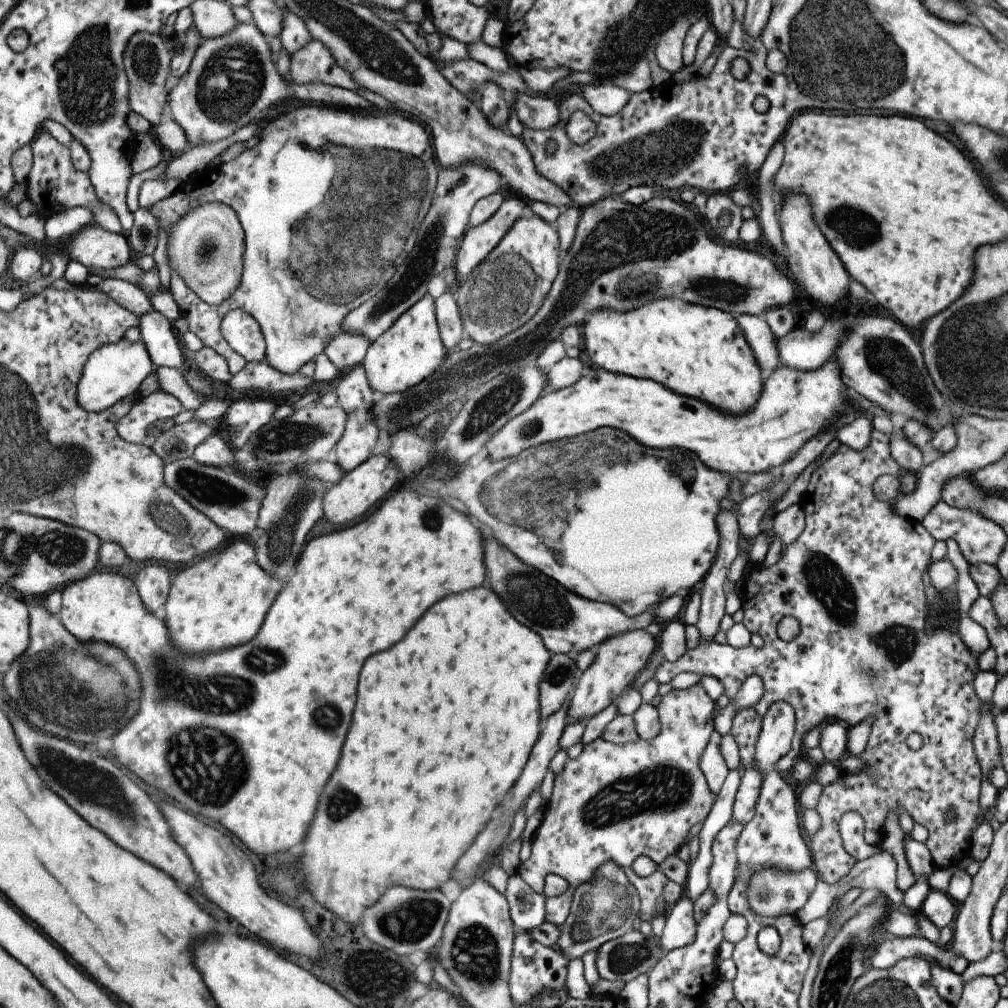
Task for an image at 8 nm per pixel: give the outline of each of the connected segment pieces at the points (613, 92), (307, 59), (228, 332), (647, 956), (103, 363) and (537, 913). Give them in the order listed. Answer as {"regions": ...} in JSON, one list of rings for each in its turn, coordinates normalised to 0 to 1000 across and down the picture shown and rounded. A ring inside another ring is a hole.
{"regions":[[[[572,83],[572,85],[576,87],[578,97],[582,99],[584,107],[596,115],[614,113],[626,95],[622,89],[610,87],[606,83],[592,83],[592,85],[590,83],[580,83],[580,85]]],[[[311,40],[305,48],[297,50],[291,58],[291,77],[293,83],[297,85],[307,85],[307,83],[322,83],[322,85],[332,85],[332,87],[342,87],[356,91],[360,85],[350,77],[348,71],[344,71],[336,62],[330,50],[318,42]]],[[[233,308],[221,317],[221,333],[233,349],[245,355],[247,361],[263,357],[263,335],[257,319],[243,308]]],[[[628,921],[616,931],[596,937],[590,944],[590,962],[594,968],[600,972],[616,972],[620,976],[644,966],[660,946],[648,927],[642,931]]],[[[122,337],[118,341],[102,343],[88,355],[88,361],[84,365],[84,373],[78,381],[78,399],[88,409],[104,409],[110,403],[114,403],[118,397],[124,397],[126,393],[132,393],[140,387],[142,379],[156,367],[156,361],[152,359],[152,353],[146,345],[146,341]]],[[[515,867],[505,873],[505,883],[501,887],[507,897],[507,907],[513,923],[527,925],[541,917],[541,889],[535,887],[527,877],[523,877]]]]}

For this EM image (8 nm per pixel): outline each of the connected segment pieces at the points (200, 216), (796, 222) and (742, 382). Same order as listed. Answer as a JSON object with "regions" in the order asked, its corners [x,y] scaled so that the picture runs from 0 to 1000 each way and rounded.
{"regions":[[[[205,202],[186,212],[168,232],[168,266],[170,272],[178,270],[182,278],[199,294],[199,298],[217,304],[233,294],[235,286],[239,286],[241,270],[243,270],[243,248],[245,248],[245,232],[241,228],[237,212],[225,202]]],[[[779,192],[775,196],[775,202],[771,206],[773,220],[775,220],[775,234],[777,234],[777,244],[779,244],[779,266],[785,268],[787,276],[797,284],[797,288],[811,300],[816,302],[816,308],[834,296],[838,296],[840,284],[842,284],[842,272],[838,270],[836,260],[832,254],[826,250],[822,240],[818,238],[816,230],[811,226],[807,220],[807,208],[803,204],[803,198],[791,192]]],[[[650,298],[628,310],[596,308],[584,313],[578,325],[578,343],[582,353],[594,367],[602,367],[616,373],[628,373],[634,377],[648,377],[676,393],[699,397],[705,405],[721,411],[739,411],[751,399],[755,391],[753,361],[739,337],[731,317],[717,308],[680,302],[676,298]]]]}

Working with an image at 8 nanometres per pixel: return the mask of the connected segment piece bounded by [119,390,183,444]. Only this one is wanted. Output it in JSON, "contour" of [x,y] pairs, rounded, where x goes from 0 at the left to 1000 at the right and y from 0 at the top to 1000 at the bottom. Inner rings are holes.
{"contour":[[[156,387],[154,391],[138,397],[136,403],[130,407],[130,411],[120,417],[118,421],[120,435],[132,440],[142,440],[146,423],[172,417],[180,409],[182,409],[182,401],[174,393],[162,387]]]}

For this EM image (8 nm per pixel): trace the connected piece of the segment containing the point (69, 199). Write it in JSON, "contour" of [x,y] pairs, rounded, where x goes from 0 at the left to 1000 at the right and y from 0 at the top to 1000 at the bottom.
{"contour":[[[45,129],[39,133],[39,137],[31,145],[35,151],[35,165],[27,179],[27,185],[29,185],[29,198],[37,202],[37,212],[41,216],[51,218],[53,214],[68,210],[72,206],[90,206],[94,210],[94,216],[96,216],[94,220],[98,224],[114,232],[124,232],[118,212],[96,194],[96,187],[92,185],[90,173],[76,169],[76,165],[72,163],[72,151],[68,145],[63,145],[53,133]]]}

